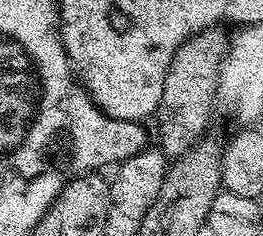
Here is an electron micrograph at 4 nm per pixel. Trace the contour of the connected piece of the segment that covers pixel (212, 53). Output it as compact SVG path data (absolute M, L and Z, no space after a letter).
M211 28L193 34L184 44L180 44L172 56L172 64L168 64L168 76L164 76L164 93L160 95L156 115L157 145L167 159L180 158L197 146L210 122L210 113L215 113L218 77L230 48L230 38L224 31L222 28Z

